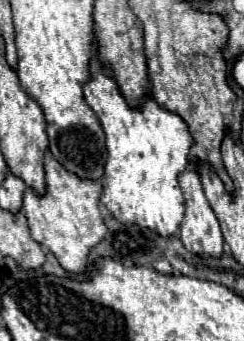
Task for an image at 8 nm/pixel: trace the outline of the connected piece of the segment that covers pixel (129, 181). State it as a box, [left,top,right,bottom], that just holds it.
[83,59,191,237]

